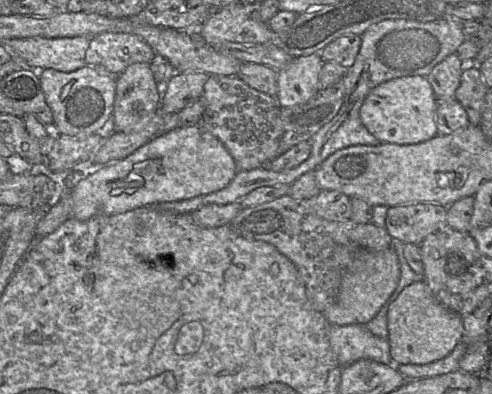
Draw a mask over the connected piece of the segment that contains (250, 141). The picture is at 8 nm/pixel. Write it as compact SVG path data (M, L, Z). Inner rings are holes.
M209 75L201 99L205 106L201 126L224 144L238 171L266 166L278 157L284 123L276 96L251 88L237 75Z

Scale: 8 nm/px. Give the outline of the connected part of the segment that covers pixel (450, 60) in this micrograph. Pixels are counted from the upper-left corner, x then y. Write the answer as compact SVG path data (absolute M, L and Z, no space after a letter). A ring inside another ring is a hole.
M457 53L450 54L433 68L427 79L437 99L456 99L462 71L463 61Z

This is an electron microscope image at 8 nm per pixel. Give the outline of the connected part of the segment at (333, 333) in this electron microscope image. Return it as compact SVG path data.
M329 324L328 336L342 368L362 359L393 364L387 338L375 336L364 324Z

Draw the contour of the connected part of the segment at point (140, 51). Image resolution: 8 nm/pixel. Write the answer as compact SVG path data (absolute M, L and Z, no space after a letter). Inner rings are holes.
M102 32L90 39L85 62L107 74L119 76L131 64L151 64L155 54L137 35Z

